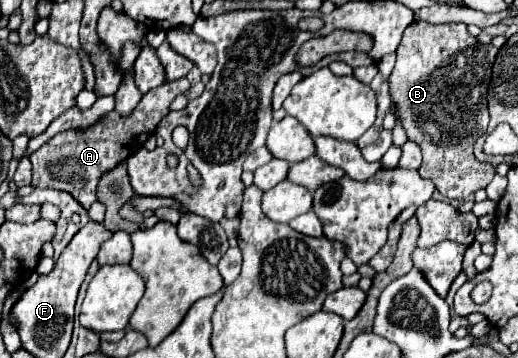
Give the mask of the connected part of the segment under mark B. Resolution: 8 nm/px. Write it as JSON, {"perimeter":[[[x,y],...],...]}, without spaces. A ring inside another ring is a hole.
{"perimeter":[[[414,22],[406,28],[400,46],[398,60],[390,74],[390,98],[394,104],[394,114],[398,114],[402,128],[408,140],[416,142],[422,148],[424,162],[420,168],[420,176],[428,178],[436,184],[438,192],[452,200],[466,200],[480,188],[486,188],[496,174],[496,168],[486,162],[478,162],[474,158],[472,146],[476,138],[488,128],[488,104],[486,104],[486,88],[492,76],[492,64],[496,60],[498,50],[494,46],[480,44],[474,36],[468,34],[466,24],[428,24]]]}

